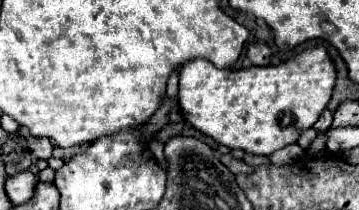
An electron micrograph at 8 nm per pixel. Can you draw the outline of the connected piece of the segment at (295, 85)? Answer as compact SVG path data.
M315 46L279 66L221 70L205 58L191 60L181 66L177 96L185 120L199 132L223 146L269 156L275 150L297 142L301 132L317 122L331 100L333 86L333 62L323 46Z

